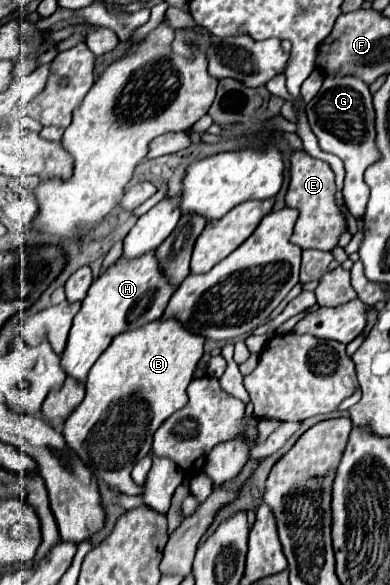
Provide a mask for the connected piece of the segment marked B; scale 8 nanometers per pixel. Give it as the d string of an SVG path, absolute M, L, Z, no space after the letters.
M159 319L143 325L143 329L139 327L117 335L113 343L105 349L105 353L95 361L89 371L85 399L67 417L63 427L63 437L67 445L81 457L81 461L93 471L95 477L103 479L109 487L117 487L123 493L141 493L141 487L135 485L131 479L131 469L141 455L149 455L153 433L159 429L159 425L187 405L187 385L191 383L197 361L203 355L203 343L203 337L183 331L179 323L175 323L175 319Z

